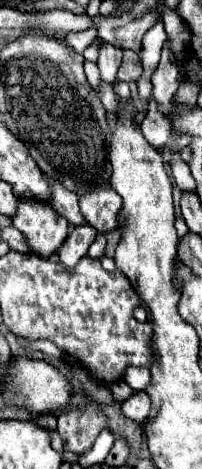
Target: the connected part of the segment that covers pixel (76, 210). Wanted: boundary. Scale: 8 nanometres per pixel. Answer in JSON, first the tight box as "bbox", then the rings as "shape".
{"bbox":[50,181,86,225],"shape":[[[50,181],[52,185],[52,207],[56,213],[60,213],[70,225],[80,225],[86,223],[80,207],[78,207],[78,195],[66,191],[58,181]]]}

